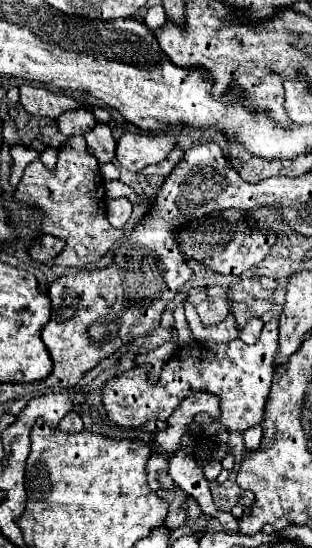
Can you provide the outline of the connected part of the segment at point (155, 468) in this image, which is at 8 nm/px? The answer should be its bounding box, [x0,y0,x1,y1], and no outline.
[147,453,172,492]

